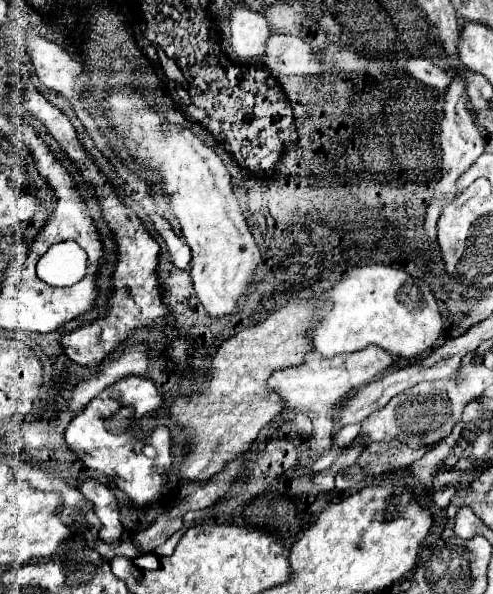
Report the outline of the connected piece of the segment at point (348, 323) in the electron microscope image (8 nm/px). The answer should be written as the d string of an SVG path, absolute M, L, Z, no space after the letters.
M385 264L353 268L325 294L325 298L333 302L333 310L311 330L315 350L321 352L323 358L377 344L389 350L389 354L407 360L435 348L443 336L437 298L423 280L413 278L405 270L395 270Z

